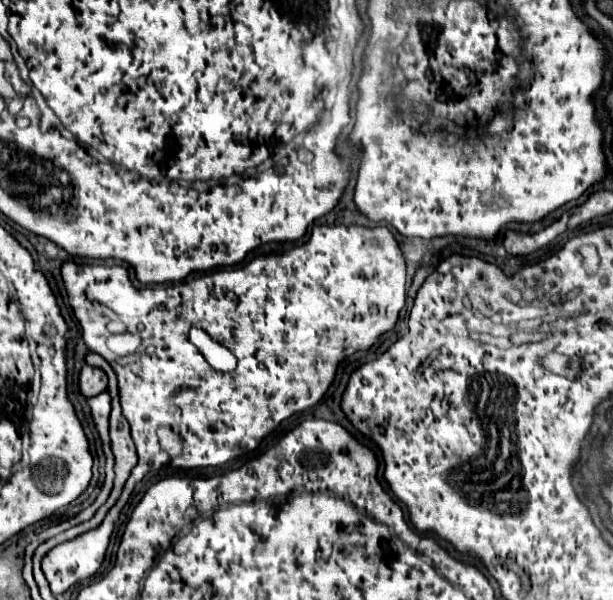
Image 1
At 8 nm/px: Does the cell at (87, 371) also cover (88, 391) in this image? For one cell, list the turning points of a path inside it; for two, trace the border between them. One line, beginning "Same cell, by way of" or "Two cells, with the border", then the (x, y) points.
Same cell, by way of (83, 381)

